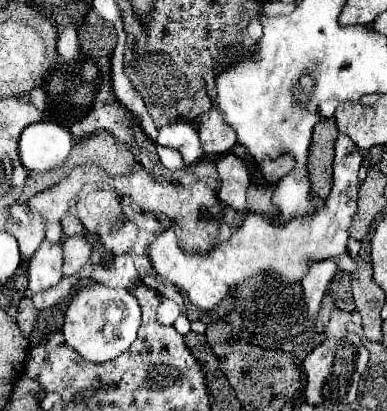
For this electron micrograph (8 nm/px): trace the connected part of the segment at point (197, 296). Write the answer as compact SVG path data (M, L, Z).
M339 134L335 144L335 162L333 162L333 188L327 196L323 208L319 208L313 216L291 220L289 224L273 226L261 214L247 214L245 222L237 232L233 232L231 240L215 246L209 254L187 254L177 246L175 230L169 228L159 234L149 246L149 258L153 270L163 282L175 284L185 290L191 304L197 310L213 310L233 288L243 284L245 280L257 274L273 274L287 282L301 282L305 276L305 268L311 260L327 260L337 258L347 252L349 226L357 212L357 172L361 168L363 156L359 148L353 144L349 136Z

